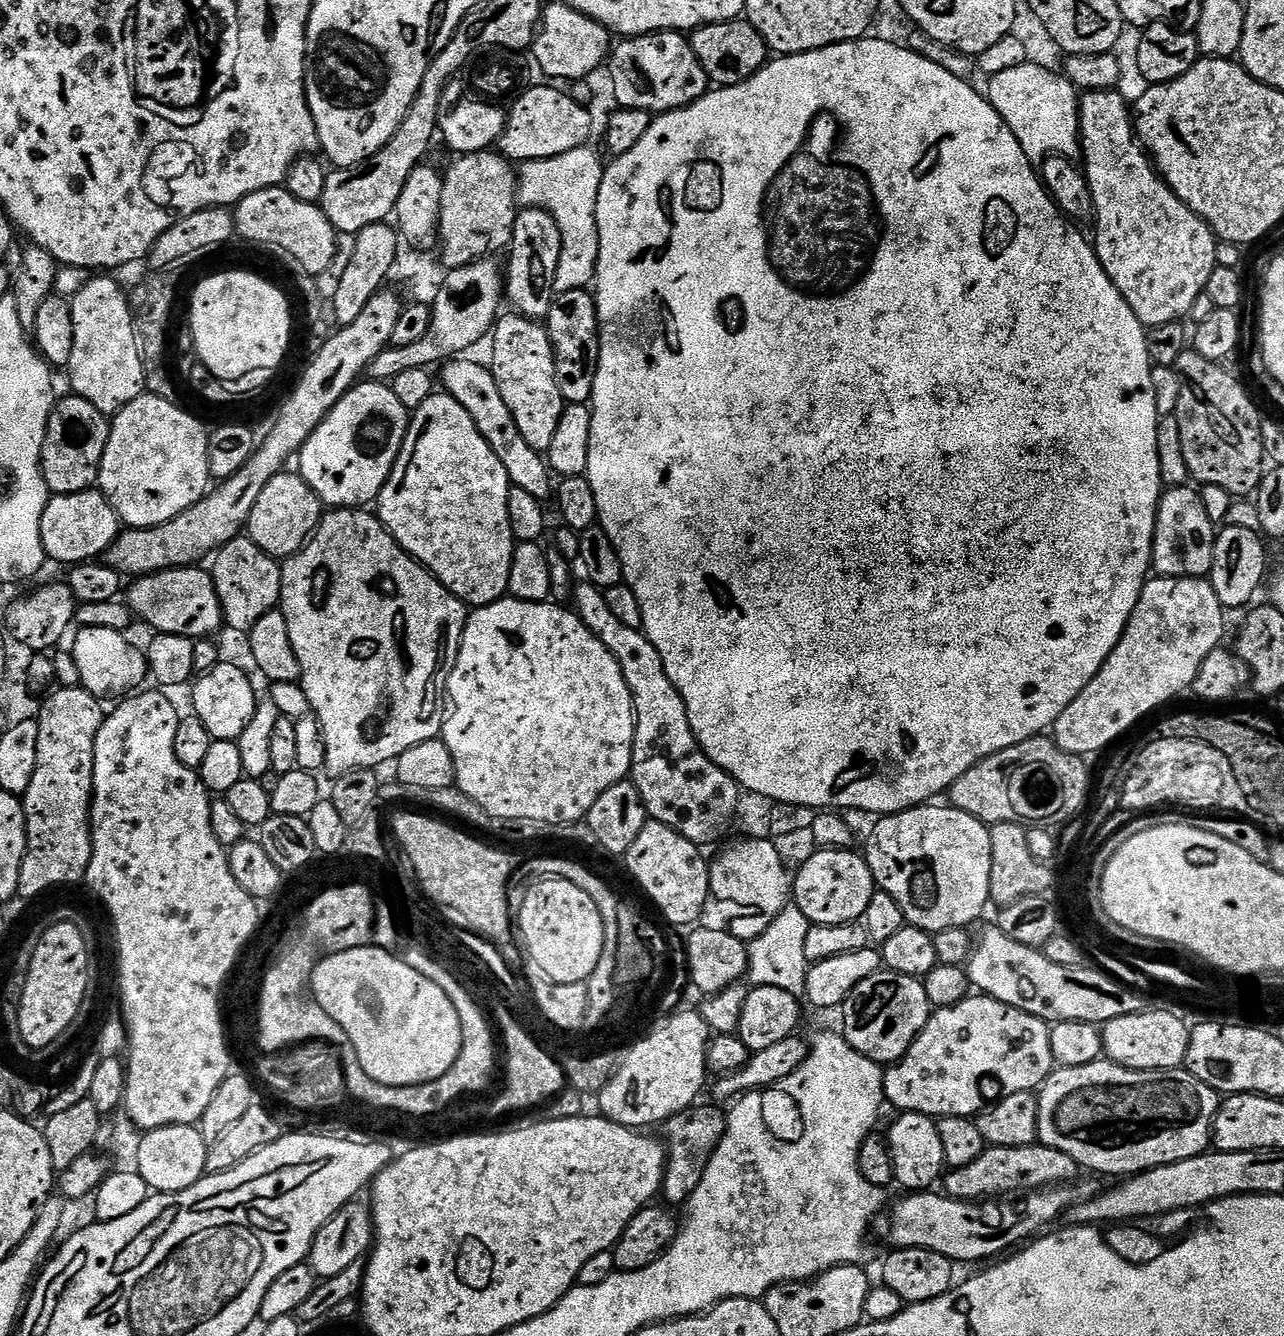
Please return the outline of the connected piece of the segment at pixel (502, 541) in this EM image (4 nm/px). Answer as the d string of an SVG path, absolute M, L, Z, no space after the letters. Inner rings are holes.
M436 390L433 391L430 398L426 398L426 402L422 402L422 406L418 406L411 413L408 422L408 433L402 442L402 450L390 470L390 478L386 482L386 486L382 486L382 490L380 491L378 515L384 524L384 529L399 542L402 550L406 550L419 564L424 565L459 600L464 601L465 605L484 608L496 600L505 599L506 593L508 592L512 555L517 545L517 541L514 539L510 530L510 514L508 513L509 487L510 481L506 474L506 466L502 466L502 462L498 462L498 454L494 454L494 450L486 442L486 438L482 438L482 434L478 430L474 418L470 418L470 410L466 410L466 406L462 406L462 402L458 402L452 396L449 396L447 392Z

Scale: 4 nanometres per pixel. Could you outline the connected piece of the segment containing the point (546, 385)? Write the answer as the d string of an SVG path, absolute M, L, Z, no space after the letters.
M501 315L490 333L490 367L498 382L502 399L506 406L510 406L514 422L518 422L518 431L522 438L526 438L526 446L530 446L535 452L546 454L550 450L554 433L558 431L558 418L562 418L566 407L558 390L552 339L548 337L548 329L543 323L529 320L527 316L511 315Z

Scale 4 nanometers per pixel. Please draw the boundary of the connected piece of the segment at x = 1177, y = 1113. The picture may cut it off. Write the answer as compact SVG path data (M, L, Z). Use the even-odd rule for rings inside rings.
M1101 1058L1086 1066L1057 1067L1044 1079L1044 1083L1038 1089L1038 1140L1054 1150L1062 1150L1062 1154L1070 1154L1070 1158L1074 1158L1074 1162L1081 1169L1089 1168L1090 1171L1101 1172L1104 1176L1127 1178L1136 1175L1137 1172L1149 1172L1152 1168L1182 1162L1186 1158L1194 1158L1209 1151L1212 1143L1212 1122L1221 1103L1221 1093L1206 1086L1206 1082L1198 1082L1198 1078L1194 1078L1194 1074L1190 1074L1183 1067L1169 1068L1167 1072L1139 1072L1114 1066L1111 1060Z

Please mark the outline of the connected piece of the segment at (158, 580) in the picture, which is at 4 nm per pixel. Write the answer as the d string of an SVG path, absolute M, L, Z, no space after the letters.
M200 566L171 568L155 572L153 576L139 577L126 597L133 617L140 619L141 616L157 633L187 636L193 642L215 637L215 632L225 627L224 611L211 571L202 569Z

